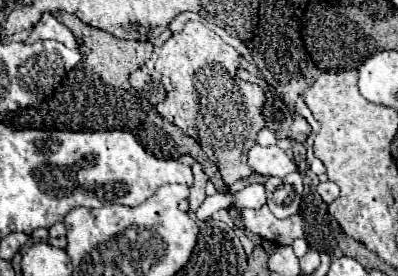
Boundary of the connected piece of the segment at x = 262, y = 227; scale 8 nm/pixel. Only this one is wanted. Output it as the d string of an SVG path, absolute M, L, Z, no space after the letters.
M262 206L260 210L244 210L242 218L244 218L244 226L248 232L264 240L270 240L272 244L278 244L278 246L288 246L296 238L304 236L304 224L298 214L286 220L278 220L268 210L268 206Z

